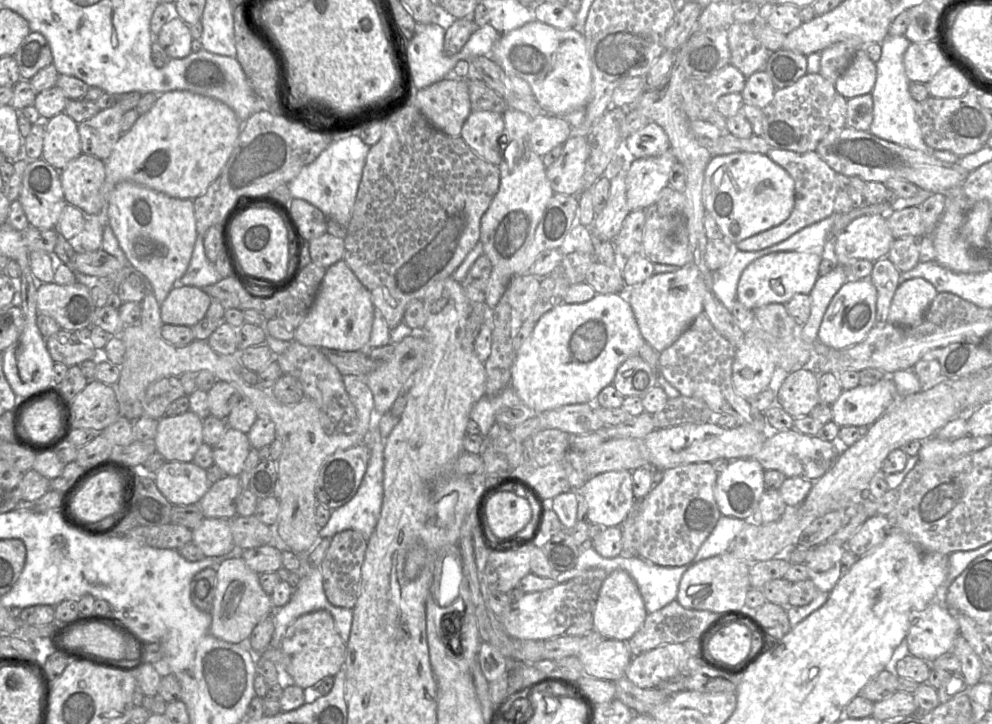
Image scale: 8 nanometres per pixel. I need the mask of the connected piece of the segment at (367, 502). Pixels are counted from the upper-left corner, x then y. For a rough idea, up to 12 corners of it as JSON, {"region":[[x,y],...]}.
{"region":[[375,418],[363,441],[370,458],[351,500],[319,531],[344,530],[367,540],[383,501],[384,440]]}

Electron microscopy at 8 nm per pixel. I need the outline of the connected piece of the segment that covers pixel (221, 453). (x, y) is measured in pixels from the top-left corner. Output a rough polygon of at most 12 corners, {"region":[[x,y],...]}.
{"region":[[228,428],[212,448],[214,465],[239,476],[252,447]]}

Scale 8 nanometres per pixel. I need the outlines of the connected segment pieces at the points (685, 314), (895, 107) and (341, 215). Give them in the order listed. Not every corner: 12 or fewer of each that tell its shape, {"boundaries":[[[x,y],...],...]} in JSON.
{"boundaries":[[[691,266],[626,291],[645,342],[670,347],[704,310]],[[888,35],[876,62],[869,131],[945,163],[959,157],[923,140],[904,54]],[[332,142],[288,184],[347,229],[369,149]]]}

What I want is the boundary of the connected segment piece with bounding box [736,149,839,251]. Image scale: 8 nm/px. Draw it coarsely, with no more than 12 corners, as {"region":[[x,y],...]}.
{"region":[[815,151],[766,155],[795,182],[782,224],[736,244],[759,251],[834,213],[836,172]]}

